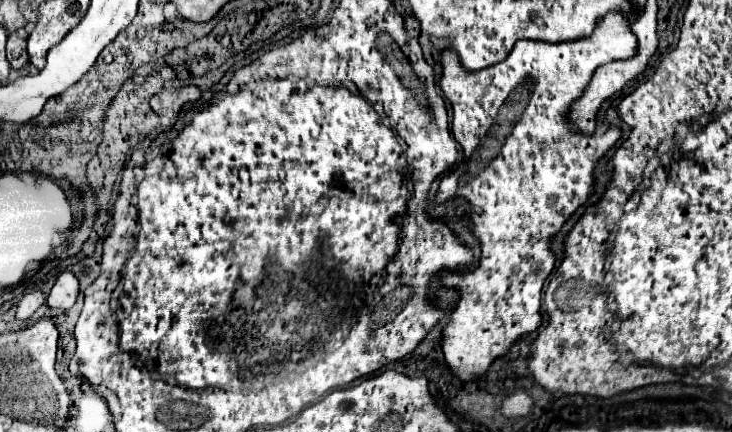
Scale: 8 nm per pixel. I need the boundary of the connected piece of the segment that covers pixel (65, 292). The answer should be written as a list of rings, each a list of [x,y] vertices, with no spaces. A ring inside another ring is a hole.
[[[63,271],[57,277],[57,281],[55,281],[55,285],[49,293],[47,305],[53,307],[53,309],[71,309],[75,305],[77,293],[79,293],[77,277],[71,271]]]

